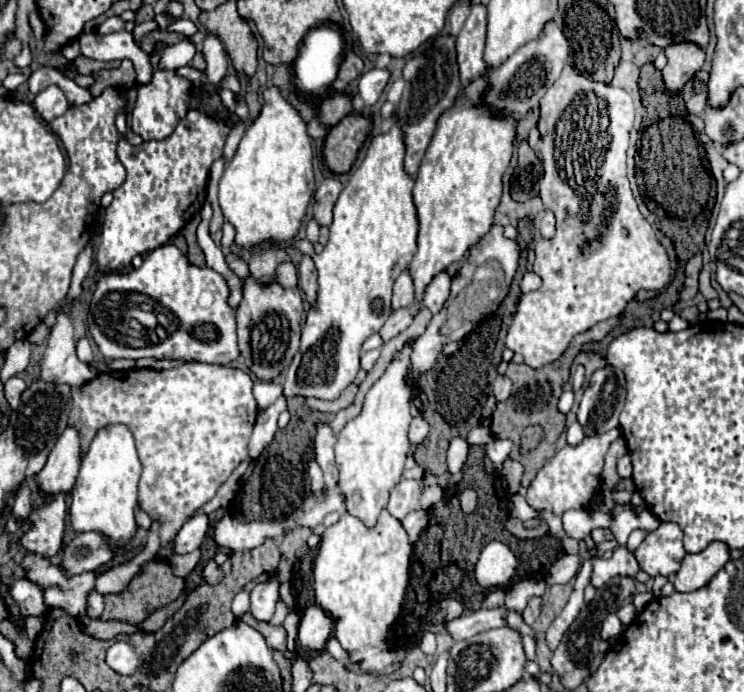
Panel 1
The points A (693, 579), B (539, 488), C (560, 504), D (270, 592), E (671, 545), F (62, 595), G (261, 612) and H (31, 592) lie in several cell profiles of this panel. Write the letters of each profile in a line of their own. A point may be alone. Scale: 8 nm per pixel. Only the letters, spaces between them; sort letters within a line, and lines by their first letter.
A
B C
D G
E
F
H

